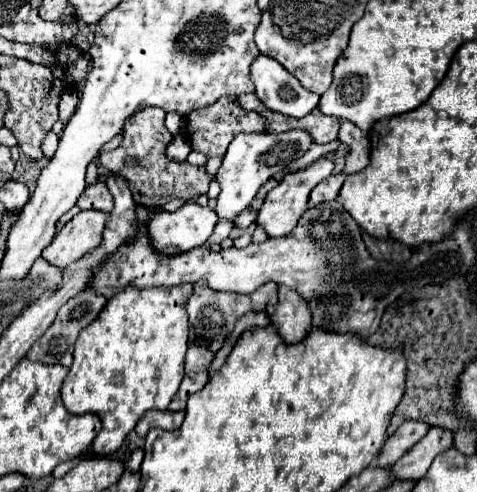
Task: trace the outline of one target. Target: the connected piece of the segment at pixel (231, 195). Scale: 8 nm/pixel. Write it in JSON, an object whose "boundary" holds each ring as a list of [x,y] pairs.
{"boundary":[[[291,129],[285,133],[241,133],[237,135],[231,141],[225,153],[225,159],[217,171],[217,177],[215,177],[221,185],[221,193],[217,197],[217,207],[215,207],[219,219],[233,221],[253,201],[259,187],[269,177],[275,177],[277,165],[287,165],[299,159],[311,145],[313,145],[313,137],[301,129]]]}

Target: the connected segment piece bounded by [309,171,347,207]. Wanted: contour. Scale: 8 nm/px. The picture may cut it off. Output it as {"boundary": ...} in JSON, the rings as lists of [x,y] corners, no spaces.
{"boundary":[[[339,171],[339,173],[333,173],[329,175],[325,181],[321,181],[313,191],[311,191],[311,197],[309,197],[309,207],[315,207],[319,203],[325,203],[325,201],[333,201],[341,189],[341,185],[345,183],[345,173]]]}

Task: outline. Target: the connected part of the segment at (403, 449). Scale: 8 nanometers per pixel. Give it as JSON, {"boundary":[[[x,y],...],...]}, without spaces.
{"boundary":[[[405,421],[405,423],[385,441],[377,463],[379,463],[379,465],[393,465],[393,463],[399,461],[417,441],[421,441],[429,429],[431,429],[431,427],[429,427],[425,421]]]}

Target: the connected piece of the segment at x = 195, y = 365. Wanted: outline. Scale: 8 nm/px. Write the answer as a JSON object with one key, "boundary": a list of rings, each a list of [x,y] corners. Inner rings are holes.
{"boundary":[[[195,343],[189,345],[187,357],[185,357],[185,377],[181,381],[177,395],[169,403],[169,411],[183,411],[189,395],[201,391],[207,385],[211,359],[213,359],[213,353],[209,353],[207,347],[197,347]]]}

